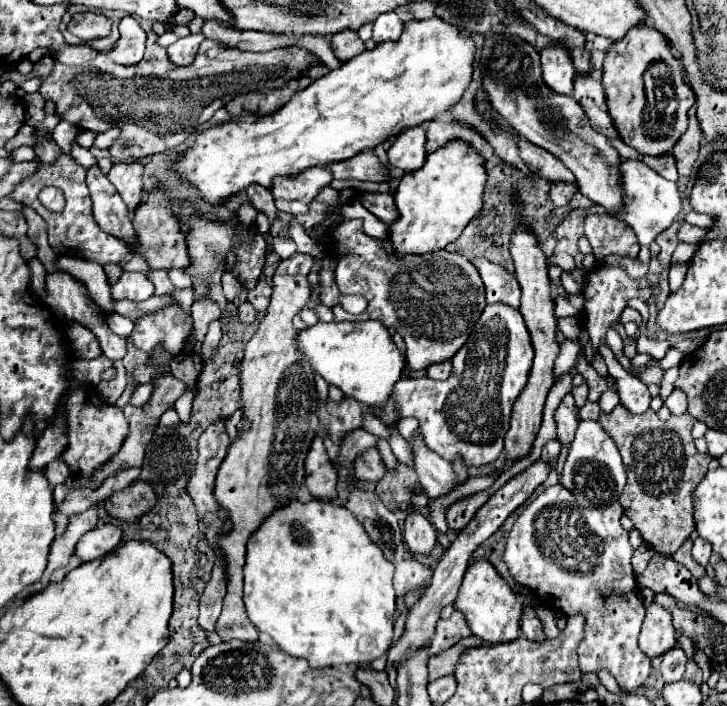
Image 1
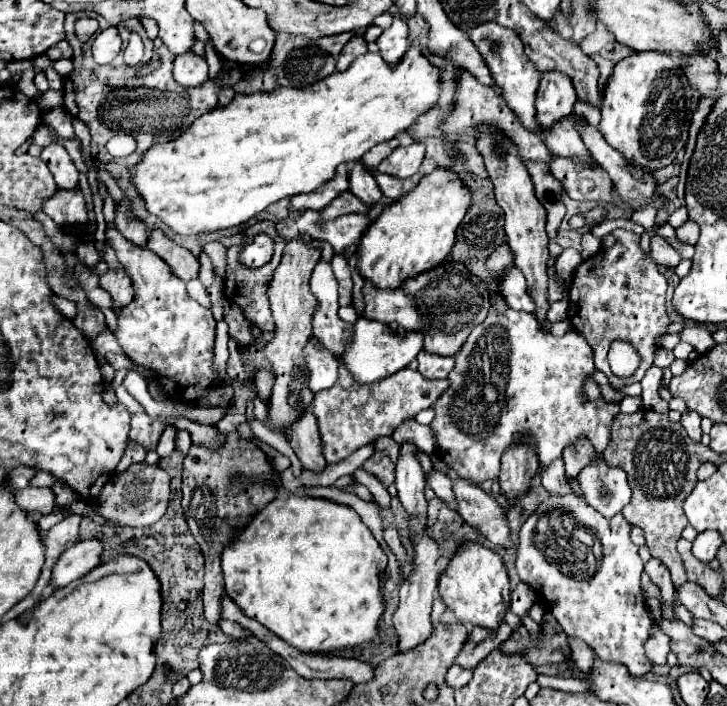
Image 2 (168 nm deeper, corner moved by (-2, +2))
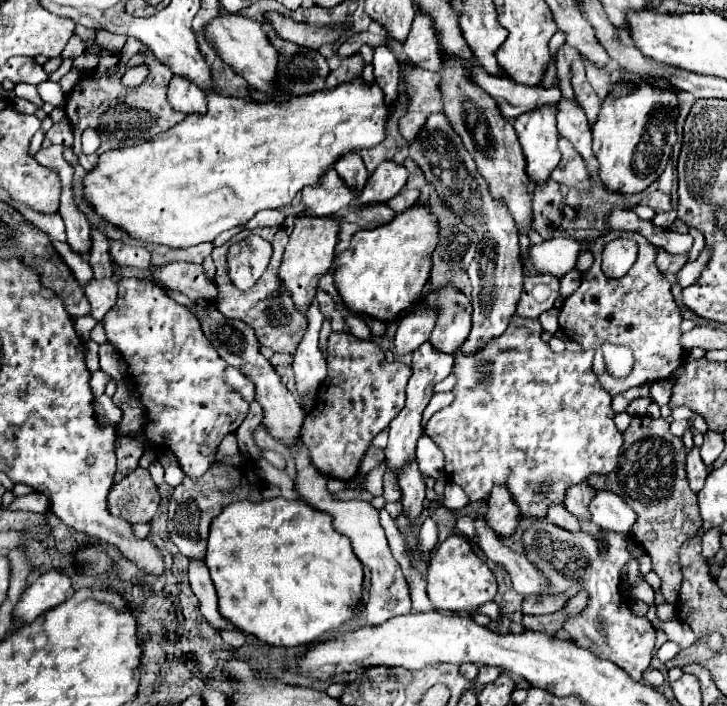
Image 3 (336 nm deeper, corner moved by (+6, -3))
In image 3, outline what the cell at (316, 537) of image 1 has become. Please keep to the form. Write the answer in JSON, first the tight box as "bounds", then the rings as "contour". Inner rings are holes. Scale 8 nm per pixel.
{"bounds":[204,498,364,646],"contour":[[[272,498],[228,504],[210,524],[204,562],[210,570],[222,616],[238,630],[270,646],[302,646],[314,642],[328,630],[348,622],[362,594],[364,568],[354,556],[350,540],[334,530],[330,516],[300,500]]]}

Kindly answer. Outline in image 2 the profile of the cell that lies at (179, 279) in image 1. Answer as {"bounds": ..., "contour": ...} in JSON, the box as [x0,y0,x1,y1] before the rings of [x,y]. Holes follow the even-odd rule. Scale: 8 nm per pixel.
{"bounds":[186,279,210,307],"contour":[[[192,279],[192,281],[188,281],[186,283],[188,285],[188,295],[192,297],[192,299],[196,299],[200,305],[204,305],[204,307],[210,307],[210,299],[208,299],[208,295],[206,295],[206,289],[204,289],[204,285],[198,281],[198,279]]]}

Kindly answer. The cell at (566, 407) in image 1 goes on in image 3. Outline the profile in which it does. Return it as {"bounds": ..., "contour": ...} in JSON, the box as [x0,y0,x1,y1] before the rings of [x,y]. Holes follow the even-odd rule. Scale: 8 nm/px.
{"bounds":[566,484,596,520],"contour":[[[576,484],[574,488],[568,490],[566,494],[566,510],[576,516],[578,520],[590,520],[590,512],[588,512],[588,504],[590,500],[596,496],[596,490],[588,488],[588,484]]]}

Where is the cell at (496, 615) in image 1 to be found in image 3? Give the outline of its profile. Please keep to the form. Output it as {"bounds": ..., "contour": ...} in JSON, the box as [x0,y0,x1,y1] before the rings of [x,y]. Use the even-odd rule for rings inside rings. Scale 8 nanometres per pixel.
{"bounds":[428,534,496,612],"contour":[[[452,534],[448,536],[432,554],[428,566],[428,596],[436,610],[446,612],[460,612],[460,610],[474,610],[480,604],[494,600],[496,596],[496,578],[490,568],[476,556],[468,538]]]}

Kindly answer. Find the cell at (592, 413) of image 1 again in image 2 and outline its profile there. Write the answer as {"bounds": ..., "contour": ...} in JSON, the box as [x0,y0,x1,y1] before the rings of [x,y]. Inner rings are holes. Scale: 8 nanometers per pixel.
{"bounds":[430,311,616,485],"contour":[[[490,311],[484,323],[474,327],[462,349],[454,355],[456,365],[448,375],[450,387],[432,405],[436,411],[430,429],[436,437],[440,459],[452,467],[460,477],[472,479],[482,485],[488,479],[496,479],[500,471],[500,457],[504,449],[518,441],[538,445],[540,465],[548,465],[562,455],[562,449],[574,443],[582,433],[592,441],[594,449],[602,453],[610,433],[616,405],[598,401],[586,401],[582,409],[582,388],[587,377],[594,373],[592,347],[584,335],[570,329],[564,337],[554,337],[548,329],[542,329],[538,319],[528,311]]]}

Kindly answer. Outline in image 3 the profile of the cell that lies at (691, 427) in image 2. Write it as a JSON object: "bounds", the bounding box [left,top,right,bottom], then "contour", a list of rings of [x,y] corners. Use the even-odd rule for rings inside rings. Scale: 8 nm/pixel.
{"bounds":[686,448,708,492],"contour":[[[694,448],[688,456],[686,456],[688,464],[686,464],[686,474],[688,474],[688,484],[690,484],[690,490],[692,492],[700,492],[702,486],[704,486],[704,480],[708,476],[708,468],[704,466],[702,458],[700,458],[700,452],[698,448]]]}

